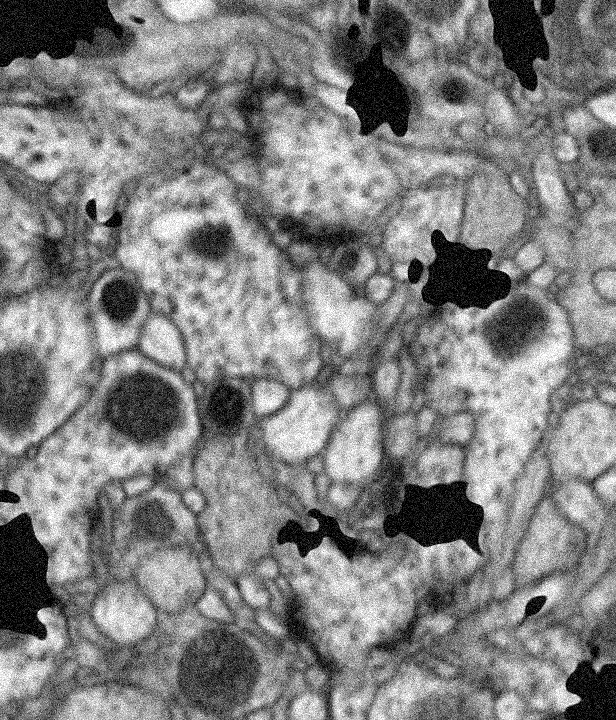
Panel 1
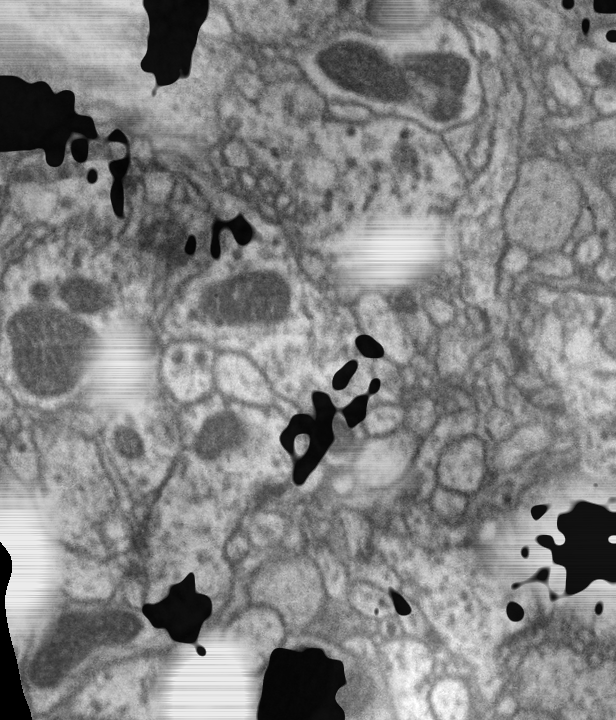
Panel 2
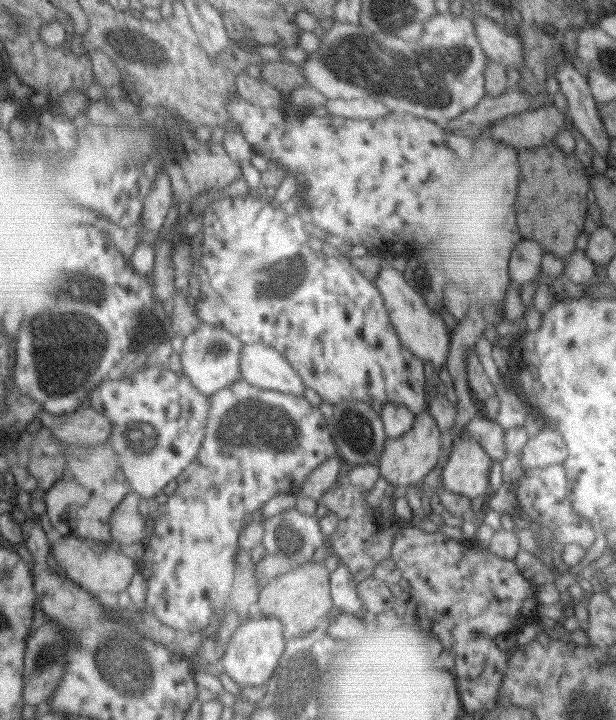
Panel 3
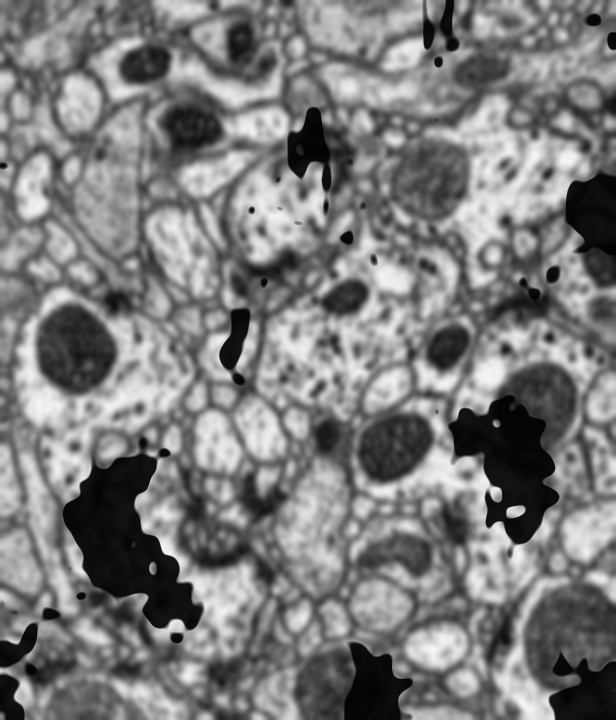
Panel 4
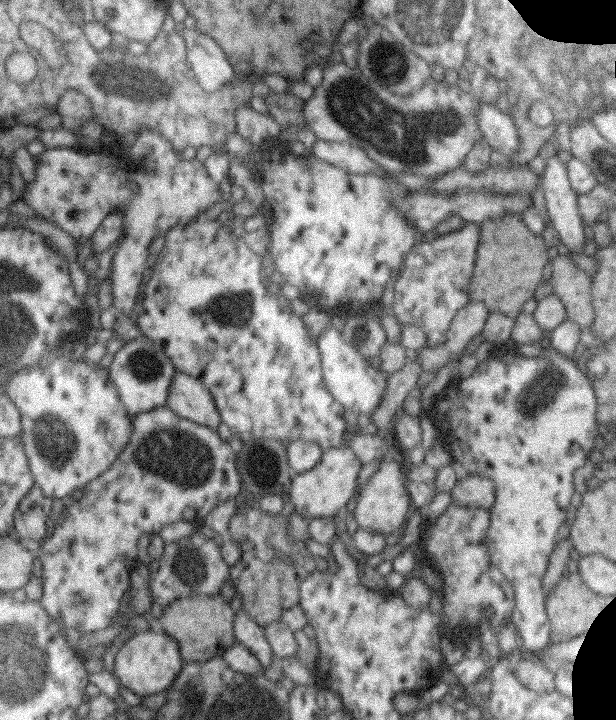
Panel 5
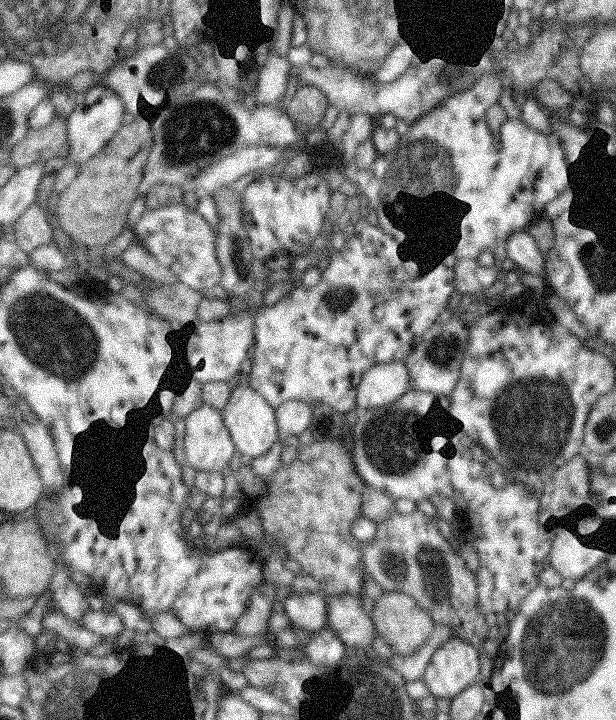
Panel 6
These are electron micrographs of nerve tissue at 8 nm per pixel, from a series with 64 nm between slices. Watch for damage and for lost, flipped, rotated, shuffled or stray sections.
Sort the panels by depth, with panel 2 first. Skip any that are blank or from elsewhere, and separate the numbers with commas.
2, 3, 5, 1, 4, 6

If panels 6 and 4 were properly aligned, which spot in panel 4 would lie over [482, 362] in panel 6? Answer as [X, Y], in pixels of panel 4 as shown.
[483, 356]

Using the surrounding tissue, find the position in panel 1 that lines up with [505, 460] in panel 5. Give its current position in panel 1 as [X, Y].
[482, 390]

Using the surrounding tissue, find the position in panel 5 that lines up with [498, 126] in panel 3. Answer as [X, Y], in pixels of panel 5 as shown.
[471, 195]

